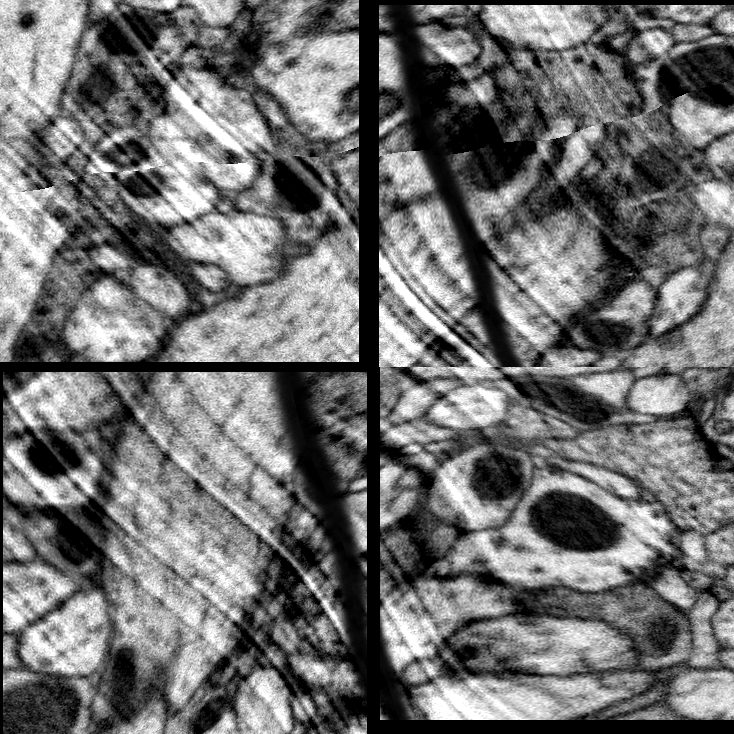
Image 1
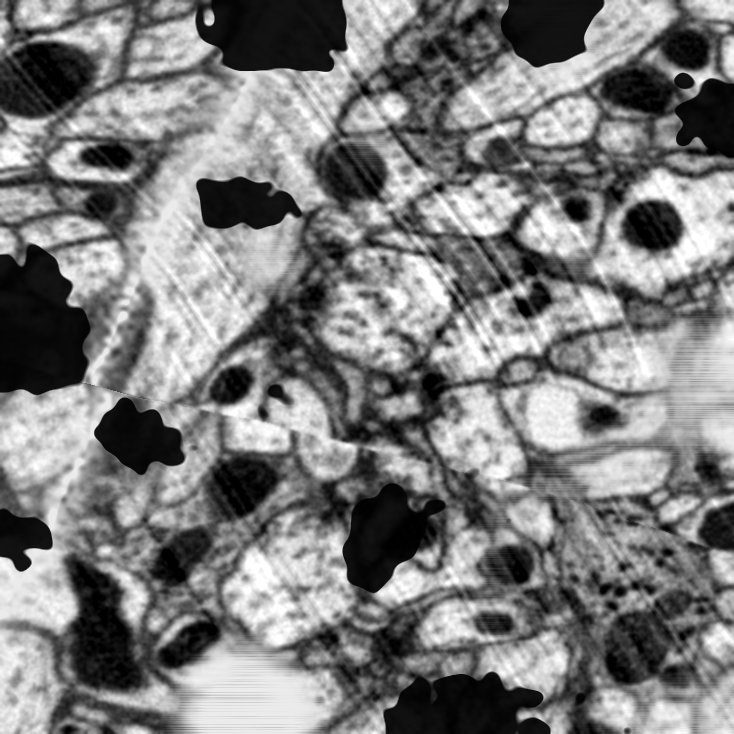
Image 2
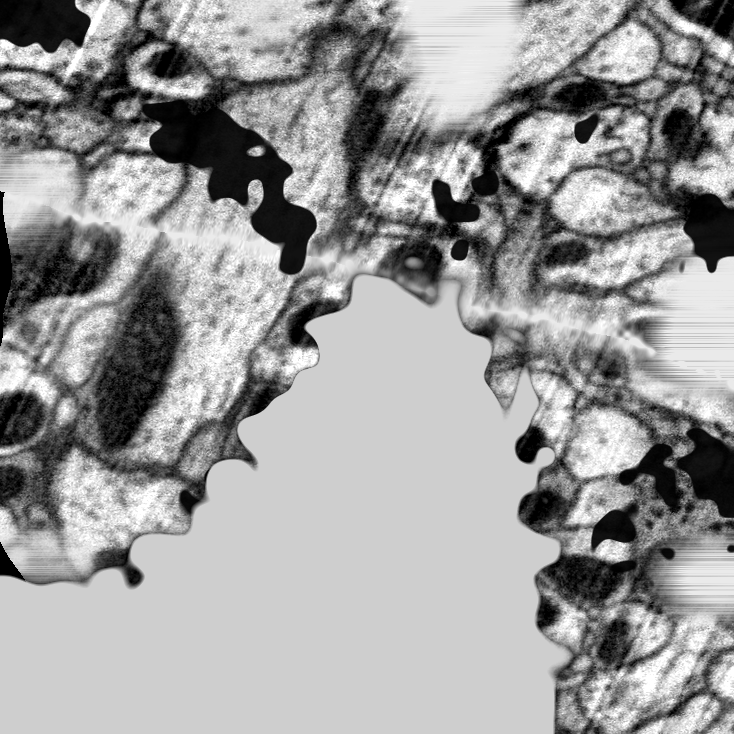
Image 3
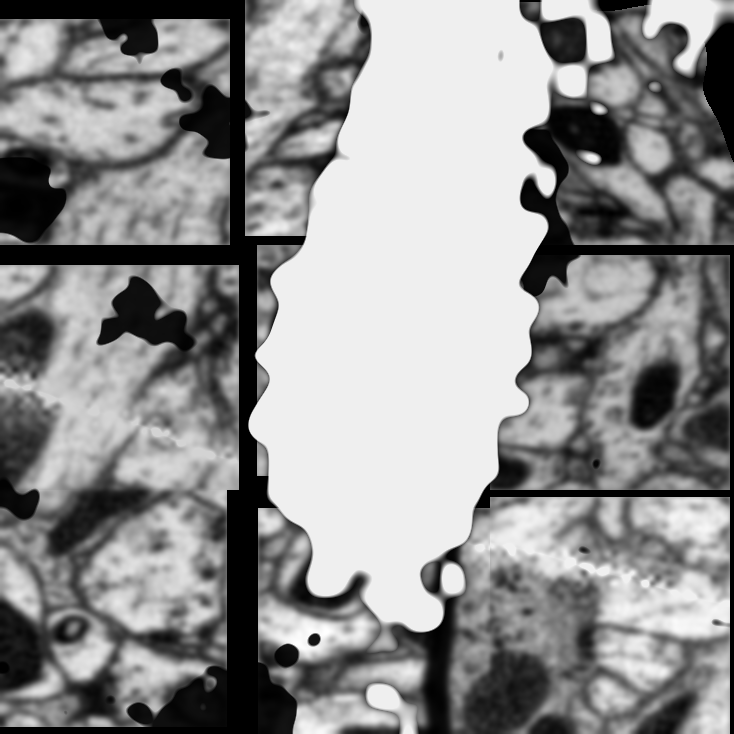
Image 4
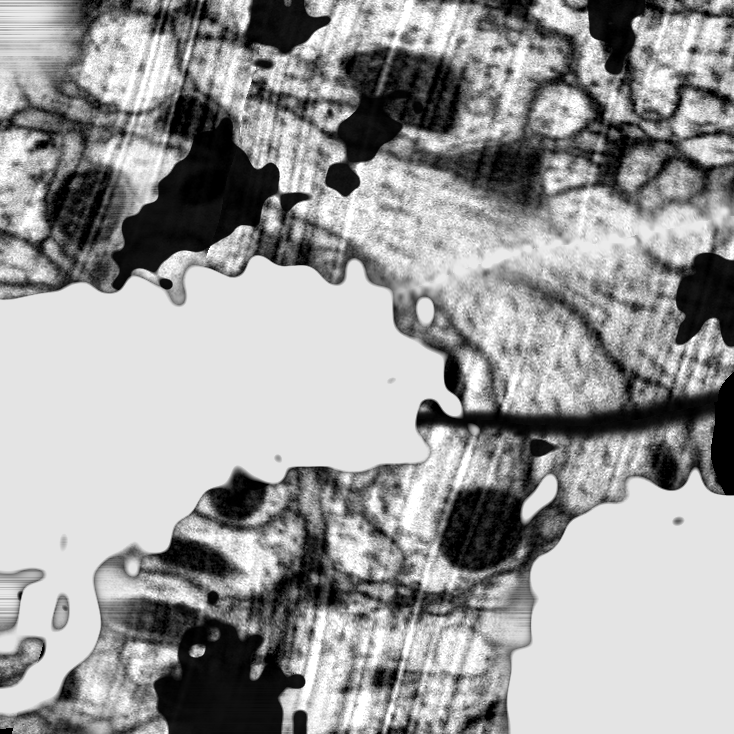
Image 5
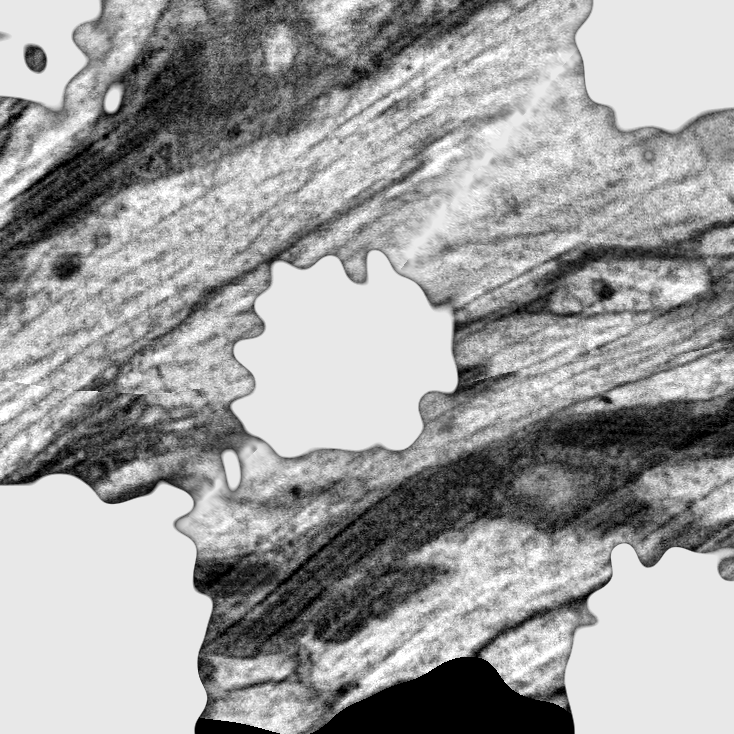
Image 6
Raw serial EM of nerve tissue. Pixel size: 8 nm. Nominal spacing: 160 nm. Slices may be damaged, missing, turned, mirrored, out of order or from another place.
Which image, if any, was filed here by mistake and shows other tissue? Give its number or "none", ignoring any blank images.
6

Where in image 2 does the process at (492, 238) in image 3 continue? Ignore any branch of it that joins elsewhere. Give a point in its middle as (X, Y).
(400, 238)

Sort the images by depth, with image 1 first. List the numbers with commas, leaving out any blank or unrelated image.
1, 2, 4, 3, 5

